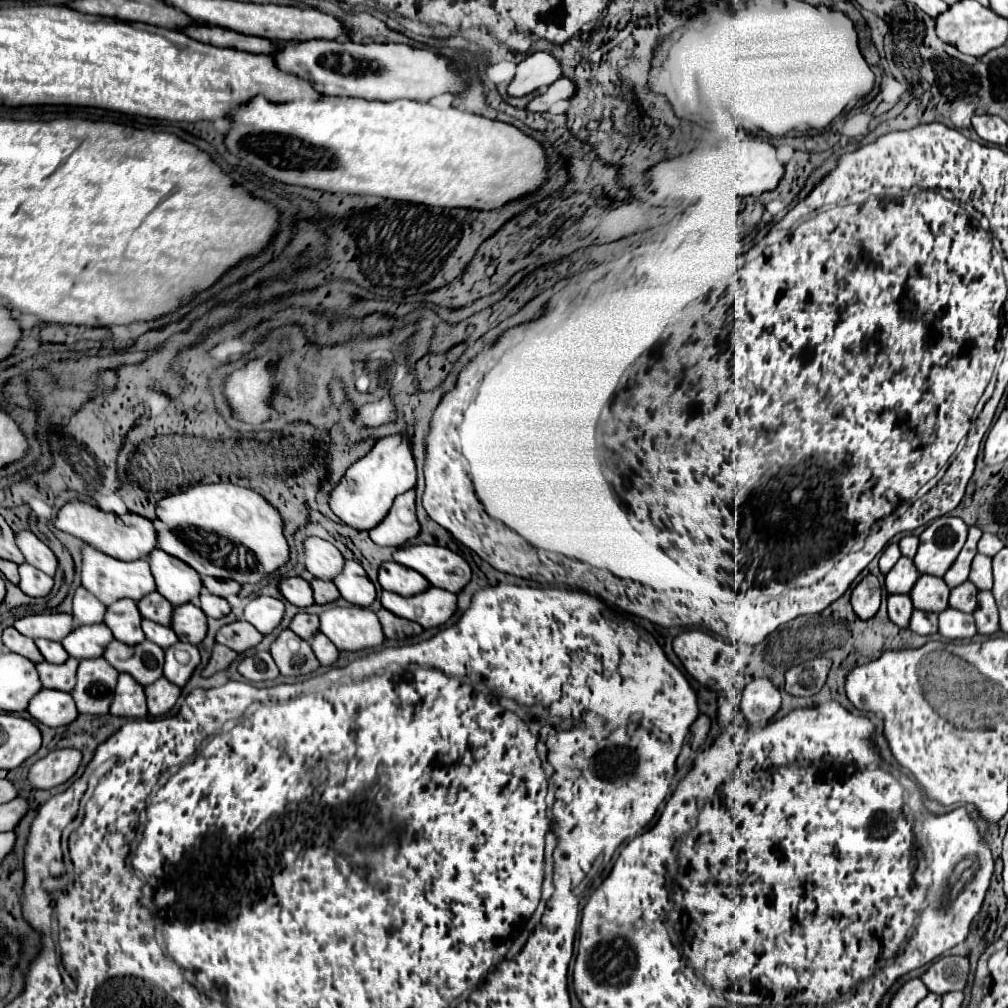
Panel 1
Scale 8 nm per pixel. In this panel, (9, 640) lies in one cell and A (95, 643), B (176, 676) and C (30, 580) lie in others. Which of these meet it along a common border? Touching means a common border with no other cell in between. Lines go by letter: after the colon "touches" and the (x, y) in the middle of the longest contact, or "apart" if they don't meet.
A: apart
B: apart
C: apart

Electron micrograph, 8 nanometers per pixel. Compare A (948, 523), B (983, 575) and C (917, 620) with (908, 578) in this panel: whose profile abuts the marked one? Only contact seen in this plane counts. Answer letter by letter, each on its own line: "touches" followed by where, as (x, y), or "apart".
A: touches (916, 566)
B: apart
C: apart

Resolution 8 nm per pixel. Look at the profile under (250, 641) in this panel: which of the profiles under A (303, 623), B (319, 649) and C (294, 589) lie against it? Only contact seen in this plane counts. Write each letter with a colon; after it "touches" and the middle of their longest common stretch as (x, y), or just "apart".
A: apart
B: apart
C: apart

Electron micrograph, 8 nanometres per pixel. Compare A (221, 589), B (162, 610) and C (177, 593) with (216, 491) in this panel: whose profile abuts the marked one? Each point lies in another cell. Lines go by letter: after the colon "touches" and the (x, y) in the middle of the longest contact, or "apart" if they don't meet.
A: touches (222, 579)
B: apart
C: touches (180, 560)

